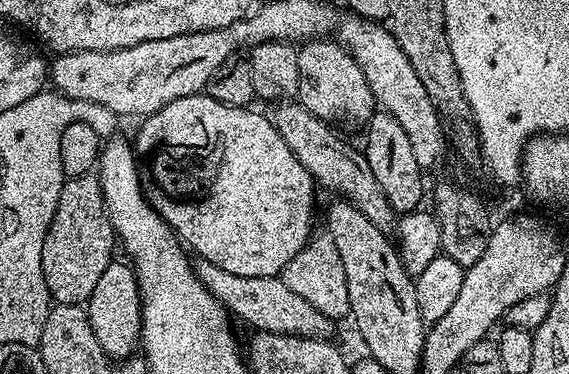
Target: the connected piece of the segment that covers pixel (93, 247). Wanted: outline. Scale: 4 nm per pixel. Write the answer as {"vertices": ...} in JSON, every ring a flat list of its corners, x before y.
{"vertices":[[92,174,65,179,46,242,42,242,42,274,49,297,56,304,87,305,94,286,114,264,112,247,117,244,99,179]]}

